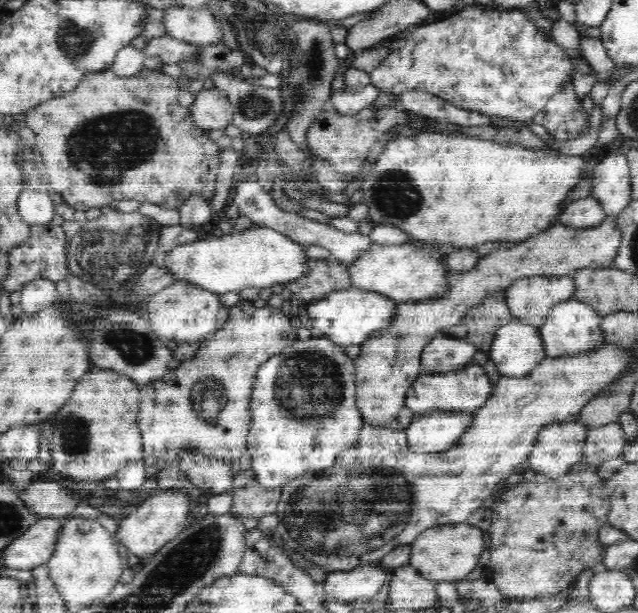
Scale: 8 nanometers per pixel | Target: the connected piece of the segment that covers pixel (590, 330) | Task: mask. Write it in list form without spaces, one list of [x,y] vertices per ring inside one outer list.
[[[571,297],[557,304],[548,314],[545,322],[540,326],[547,357],[575,357],[585,353],[596,352],[597,349],[609,345],[607,334],[604,333],[601,316],[597,308],[591,303],[585,303],[579,298]]]

